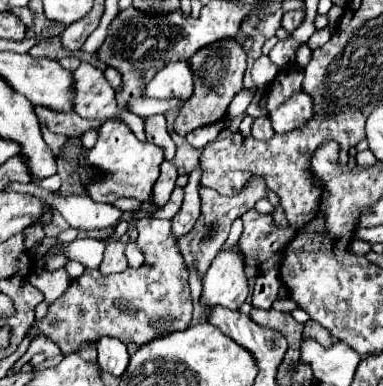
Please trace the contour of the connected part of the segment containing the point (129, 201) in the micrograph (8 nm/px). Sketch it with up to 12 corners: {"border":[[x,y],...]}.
{"border":[[119,198],[113,205],[123,212],[137,212],[141,202],[134,198]]}

